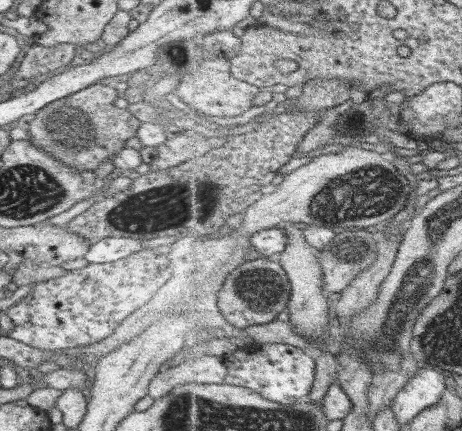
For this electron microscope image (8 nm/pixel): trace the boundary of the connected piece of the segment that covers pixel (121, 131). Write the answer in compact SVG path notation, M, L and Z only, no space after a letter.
M96 82L47 103L30 118L25 119L22 124L30 135L30 144L45 151L61 165L75 169L77 173L94 171L98 166L105 165L109 157L117 155L124 148L126 141L136 136L136 131L141 125L141 121L129 112L128 106L120 101L115 88Z

